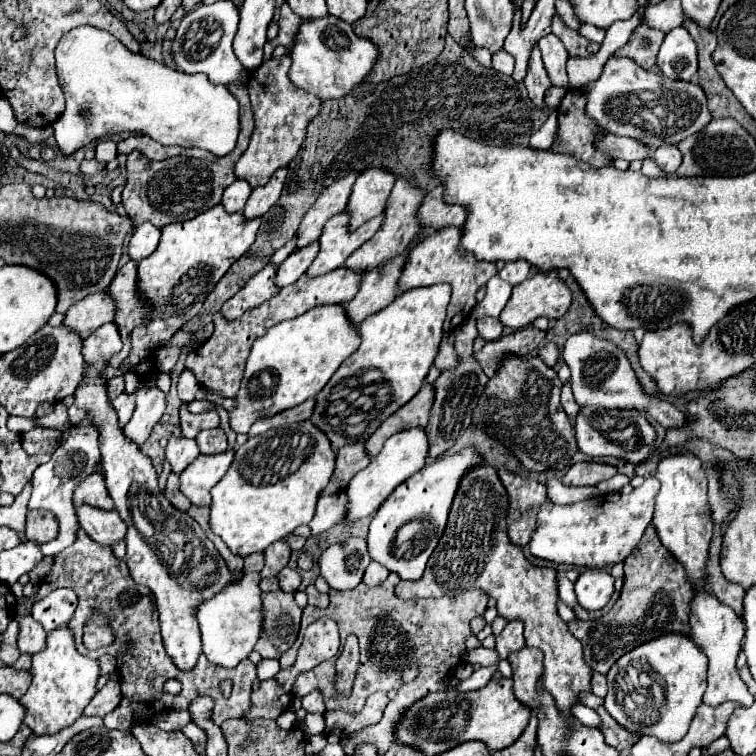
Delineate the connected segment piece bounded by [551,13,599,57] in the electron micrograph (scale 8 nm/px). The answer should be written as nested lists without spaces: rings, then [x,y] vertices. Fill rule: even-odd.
[[[555,13],[553,19],[551,19],[551,33],[557,35],[557,37],[563,41],[567,53],[573,55],[573,57],[589,57],[589,55],[597,53],[597,49],[599,49],[597,43],[585,39],[585,37],[579,35],[577,31],[569,29],[569,27],[563,23],[563,19],[559,17],[559,13]]]

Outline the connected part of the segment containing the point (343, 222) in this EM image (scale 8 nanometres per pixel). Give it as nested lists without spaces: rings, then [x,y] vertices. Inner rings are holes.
[[[341,211],[335,217],[331,217],[319,237],[319,255],[315,257],[315,261],[311,263],[311,267],[307,269],[307,275],[325,275],[337,267],[341,267],[347,257],[361,247],[367,239],[373,237],[373,233],[383,225],[385,213],[379,217],[373,217],[371,221],[363,223],[359,229],[351,231],[349,229],[349,211]]]

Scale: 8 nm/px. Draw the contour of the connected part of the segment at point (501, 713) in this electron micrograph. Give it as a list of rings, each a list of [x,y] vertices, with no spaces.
[[[501,677],[491,679],[483,689],[457,693],[457,691],[441,691],[431,693],[417,701],[409,711],[407,717],[399,723],[397,741],[405,745],[417,745],[425,751],[425,755],[437,755],[443,751],[453,749],[457,743],[477,739],[489,745],[489,751],[509,747],[527,727],[531,717],[531,709],[517,701],[513,695],[513,679]]]

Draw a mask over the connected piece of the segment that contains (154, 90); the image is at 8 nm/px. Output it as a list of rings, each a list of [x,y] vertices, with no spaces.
[[[91,25],[65,33],[57,43],[55,59],[67,107],[53,123],[53,131],[65,155],[119,133],[147,135],[161,145],[199,147],[217,157],[227,155],[237,143],[237,99],[225,85],[209,83],[205,73],[187,75],[133,53],[111,33]]]

